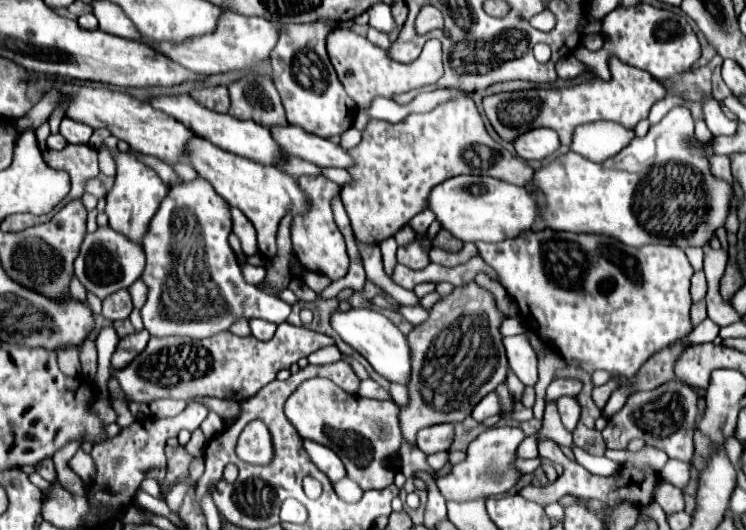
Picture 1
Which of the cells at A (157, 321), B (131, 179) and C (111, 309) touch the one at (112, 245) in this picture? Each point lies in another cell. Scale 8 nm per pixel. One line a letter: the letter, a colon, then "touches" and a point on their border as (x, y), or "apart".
A: touches (144, 260)
B: touches (124, 235)
C: touches (115, 292)

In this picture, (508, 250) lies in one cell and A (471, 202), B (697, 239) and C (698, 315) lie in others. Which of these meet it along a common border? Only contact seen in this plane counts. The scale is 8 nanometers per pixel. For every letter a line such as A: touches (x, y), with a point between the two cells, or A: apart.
A: touches (506, 238)
B: touches (612, 239)
C: touches (689, 315)

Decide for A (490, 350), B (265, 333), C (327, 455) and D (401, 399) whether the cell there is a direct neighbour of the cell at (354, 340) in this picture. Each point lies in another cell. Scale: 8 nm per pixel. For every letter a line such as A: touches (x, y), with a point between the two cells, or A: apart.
A: touches (410, 359)
B: apart
C: apart
D: touches (398, 384)

